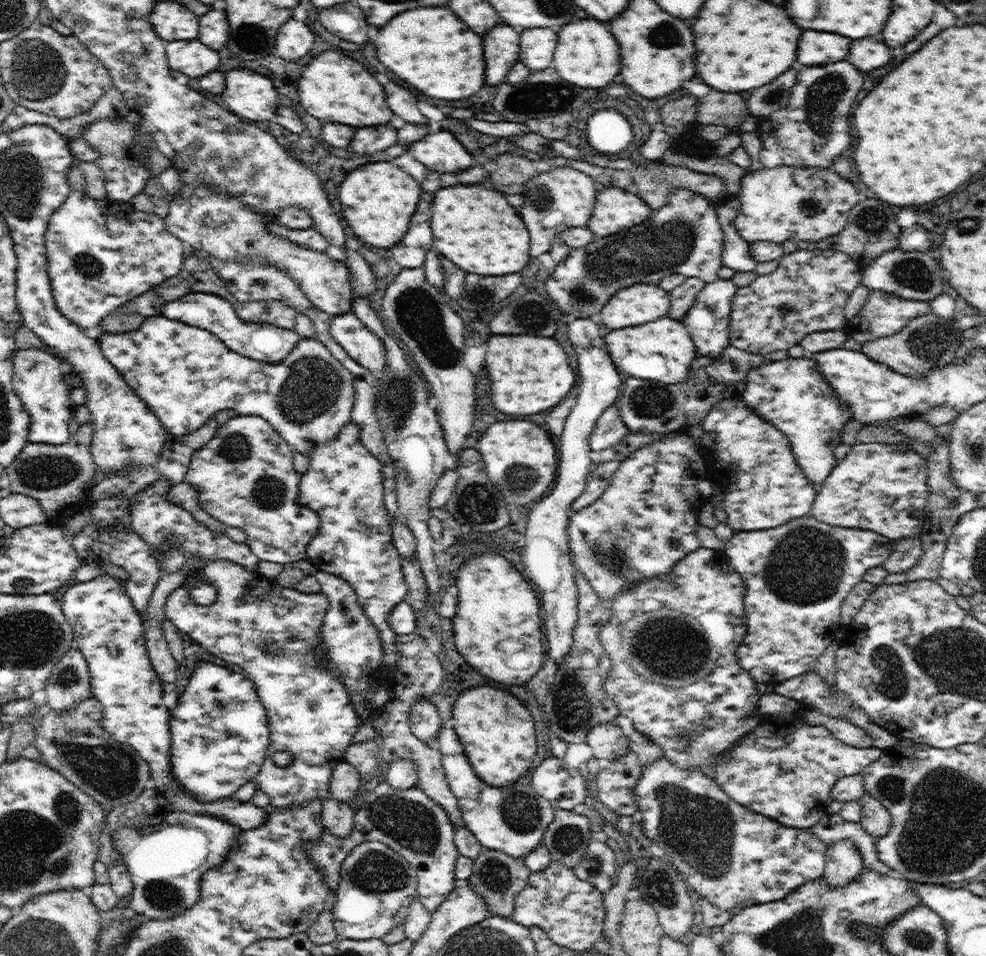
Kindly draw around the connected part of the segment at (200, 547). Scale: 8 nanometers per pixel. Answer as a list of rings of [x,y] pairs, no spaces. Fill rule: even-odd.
[[[166,479],[153,482],[147,489],[141,490],[132,500],[131,519],[132,528],[144,542],[152,545],[157,550],[163,550],[165,540],[169,536],[175,536],[175,545],[165,554],[161,564],[161,572],[164,575],[179,572],[185,564],[191,562],[191,558],[199,556],[203,560],[202,566],[190,571],[186,580],[197,580],[202,567],[210,566],[210,560],[230,560],[241,564],[246,570],[257,570],[261,560],[251,551],[251,548],[244,543],[234,542],[226,533],[215,533],[210,531],[204,524],[198,522],[188,510],[180,505],[166,500],[166,493],[173,484]]]

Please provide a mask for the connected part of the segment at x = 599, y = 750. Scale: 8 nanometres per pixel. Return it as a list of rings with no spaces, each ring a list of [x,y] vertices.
[[[603,723],[590,730],[586,742],[592,746],[594,757],[614,762],[630,749],[626,733],[611,723]]]

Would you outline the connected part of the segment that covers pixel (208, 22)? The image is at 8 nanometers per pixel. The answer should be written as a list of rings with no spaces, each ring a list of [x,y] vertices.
[[[210,9],[208,14],[199,17],[200,32],[198,40],[210,46],[212,50],[219,51],[226,46],[230,31],[228,30],[228,17],[225,10]]]

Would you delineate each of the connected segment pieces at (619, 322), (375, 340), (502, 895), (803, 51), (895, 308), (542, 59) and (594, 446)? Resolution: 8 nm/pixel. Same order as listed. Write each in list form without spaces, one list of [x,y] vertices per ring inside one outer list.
[[[635,284],[618,290],[602,307],[600,319],[610,328],[626,328],[669,316],[671,293],[658,284]]]
[[[353,312],[333,316],[331,333],[360,366],[373,374],[381,374],[385,369],[384,343]]]
[[[484,848],[473,860],[470,886],[484,897],[491,915],[511,917],[514,910],[515,896],[527,885],[531,871],[524,864],[523,858],[514,858],[505,852]]]
[[[806,30],[798,42],[798,62],[804,66],[832,64],[844,60],[850,48],[850,40],[840,34],[824,34],[818,30]]]
[[[874,290],[869,292],[864,306],[857,315],[846,322],[844,329],[849,338],[854,338],[863,346],[866,341],[896,334],[910,319],[928,313],[932,313],[930,301],[906,300],[894,293]]]
[[[534,27],[521,32],[519,42],[519,61],[532,72],[550,66],[558,34],[550,28]]]
[[[616,404],[610,405],[596,421],[595,429],[592,430],[589,441],[591,450],[596,452],[609,446],[618,444],[629,433],[624,424]]]

